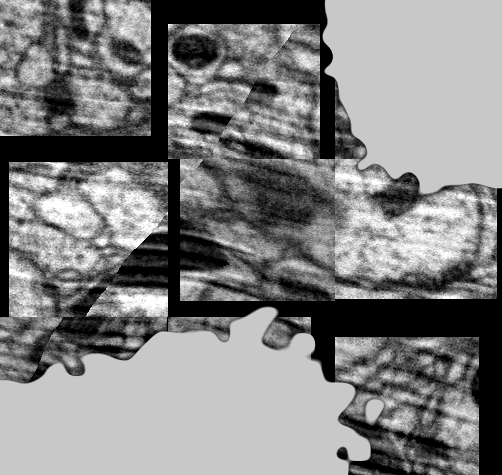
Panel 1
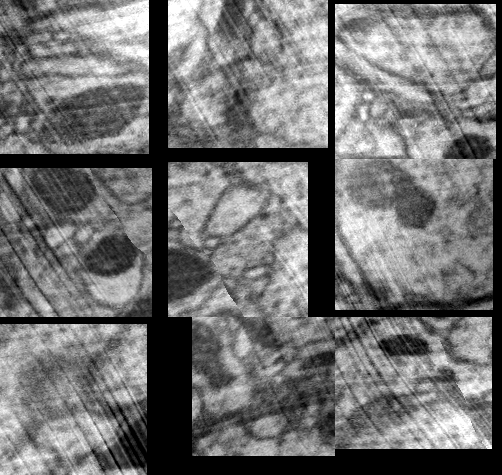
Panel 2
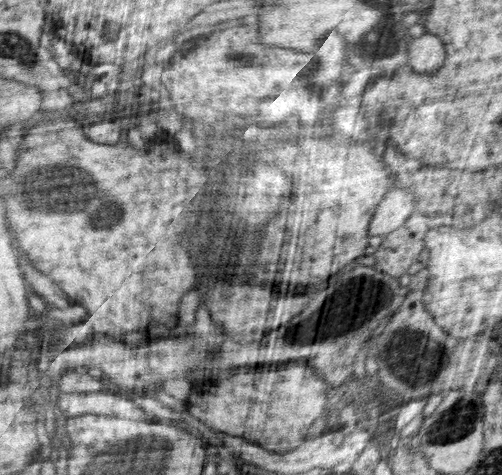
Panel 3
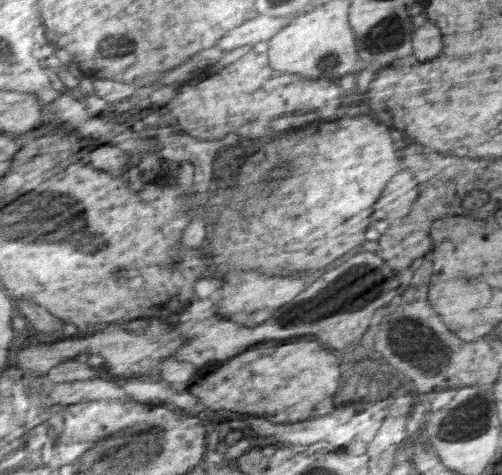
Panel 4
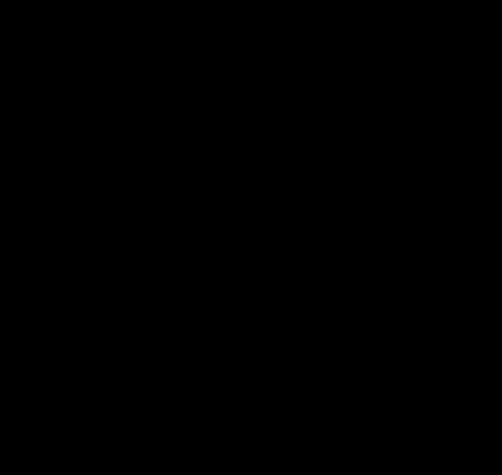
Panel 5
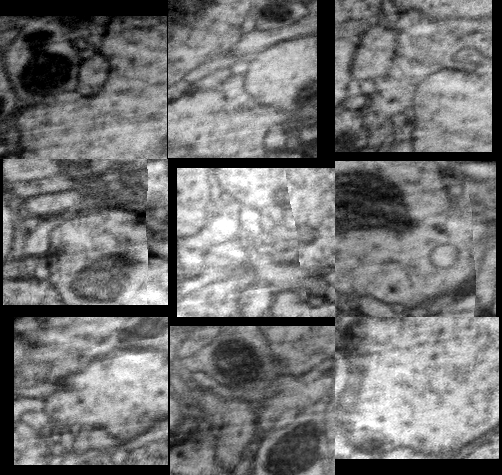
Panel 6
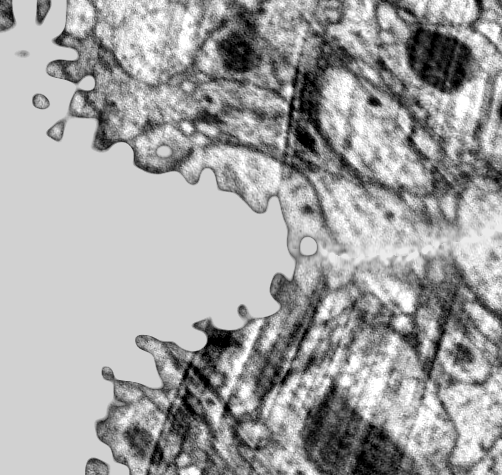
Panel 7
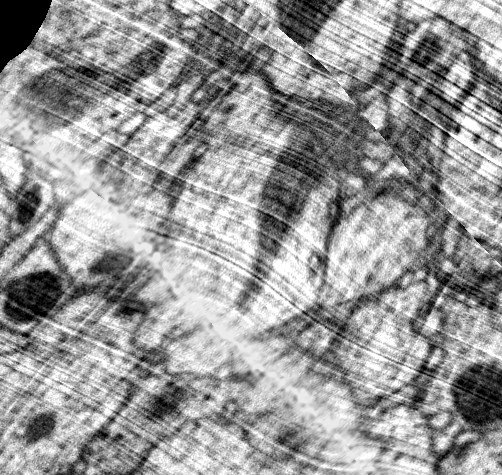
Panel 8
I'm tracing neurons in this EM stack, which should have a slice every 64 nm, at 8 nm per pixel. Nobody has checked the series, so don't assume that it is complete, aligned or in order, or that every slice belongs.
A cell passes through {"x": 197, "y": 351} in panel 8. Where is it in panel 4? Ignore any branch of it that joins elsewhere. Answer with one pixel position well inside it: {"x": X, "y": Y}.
{"x": 401, "y": 194}

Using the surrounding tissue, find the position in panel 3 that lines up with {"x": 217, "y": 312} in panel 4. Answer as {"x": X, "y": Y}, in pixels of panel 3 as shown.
{"x": 203, "y": 329}

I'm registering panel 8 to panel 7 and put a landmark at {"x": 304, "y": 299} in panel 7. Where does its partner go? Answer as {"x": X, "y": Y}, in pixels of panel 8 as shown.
{"x": 315, "y": 162}

